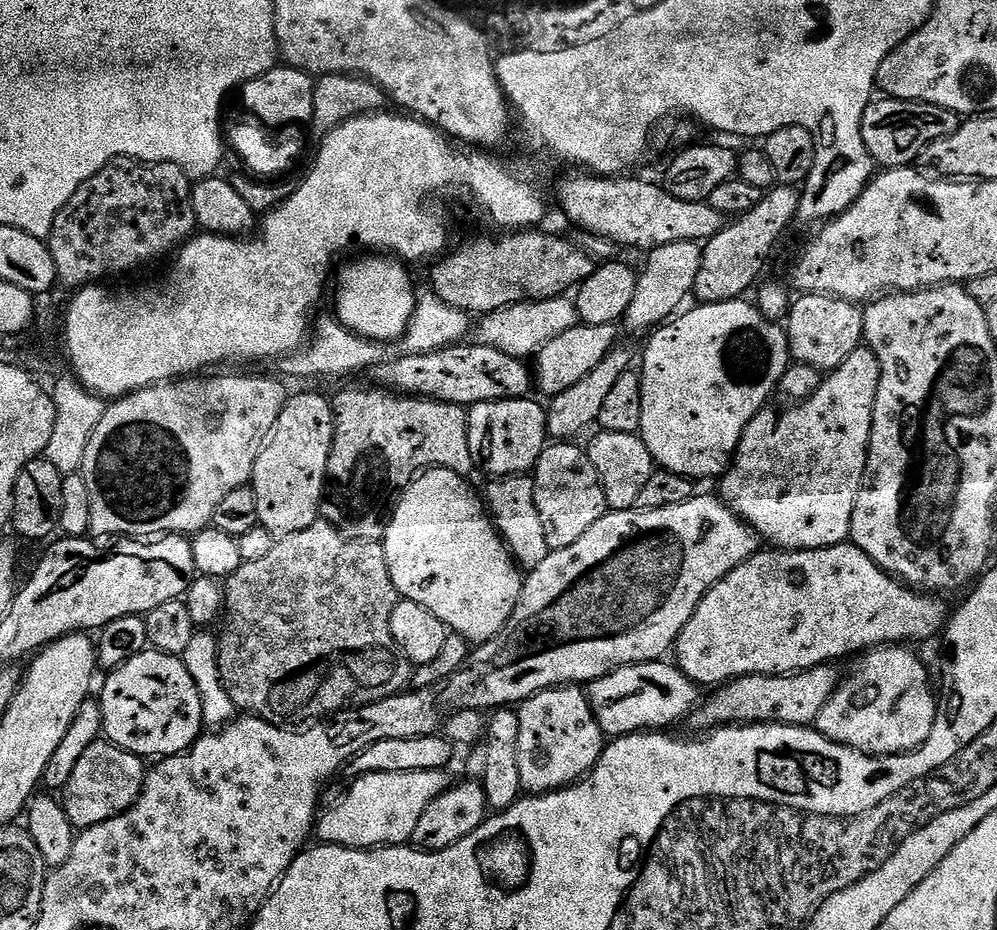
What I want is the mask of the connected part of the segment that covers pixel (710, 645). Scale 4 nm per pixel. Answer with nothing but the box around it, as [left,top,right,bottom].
[674,542,950,686]

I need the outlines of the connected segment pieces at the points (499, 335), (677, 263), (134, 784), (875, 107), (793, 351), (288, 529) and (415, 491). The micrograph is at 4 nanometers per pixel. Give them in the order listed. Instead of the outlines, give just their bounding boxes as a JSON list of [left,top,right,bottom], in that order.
[[474,294,578,361],[623,240,703,333],[62,739,146,830],[862,98,962,169],[786,292,864,370],[250,392,336,537],[382,468,524,646]]

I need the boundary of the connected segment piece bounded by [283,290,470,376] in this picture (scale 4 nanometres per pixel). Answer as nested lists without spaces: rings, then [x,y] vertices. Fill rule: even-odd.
[[[431,290],[421,291],[417,295],[414,314],[406,326],[404,335],[395,342],[368,340],[345,328],[335,315],[319,316],[315,317],[314,331],[306,347],[283,361],[285,370],[292,376],[346,376],[350,372],[366,372],[386,360],[395,360],[397,356],[430,354],[439,348],[449,348],[452,344],[461,343],[467,337],[464,335],[467,332],[469,335],[470,332],[469,314],[442,302]]]

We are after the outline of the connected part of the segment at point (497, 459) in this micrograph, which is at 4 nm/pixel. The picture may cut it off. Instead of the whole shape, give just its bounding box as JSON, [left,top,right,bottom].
[467,399,550,478]

